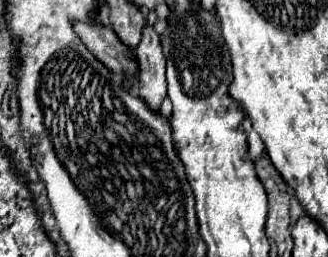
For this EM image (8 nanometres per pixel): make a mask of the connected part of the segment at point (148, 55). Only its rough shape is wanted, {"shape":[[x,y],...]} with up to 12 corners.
{"shape":[[153,25],[135,49],[139,97],[159,109],[167,93],[165,57]]}

